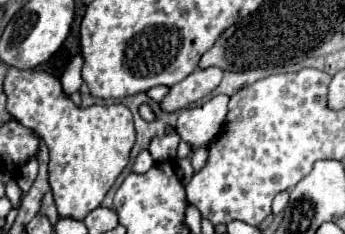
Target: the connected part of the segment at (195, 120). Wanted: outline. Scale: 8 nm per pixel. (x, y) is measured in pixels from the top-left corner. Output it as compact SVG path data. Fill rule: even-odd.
M216 95L210 101L188 107L180 113L176 123L176 133L180 139L190 143L194 148L207 147L212 137L216 137L228 115L228 97Z

